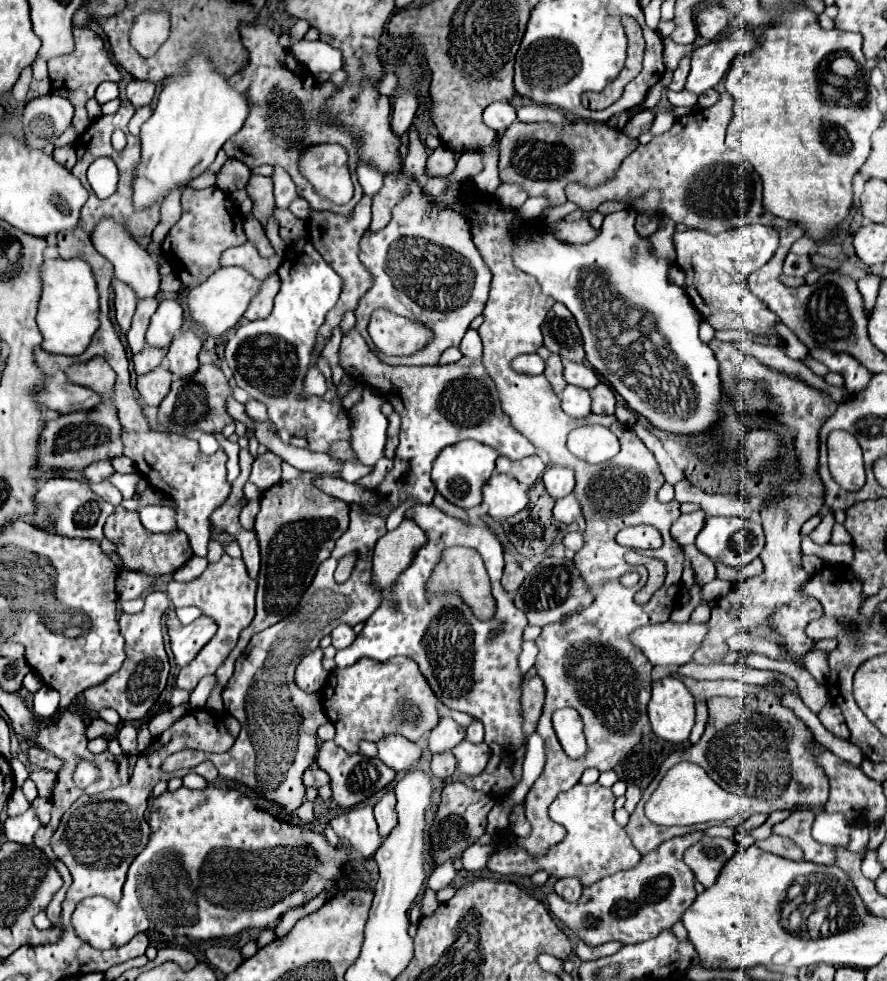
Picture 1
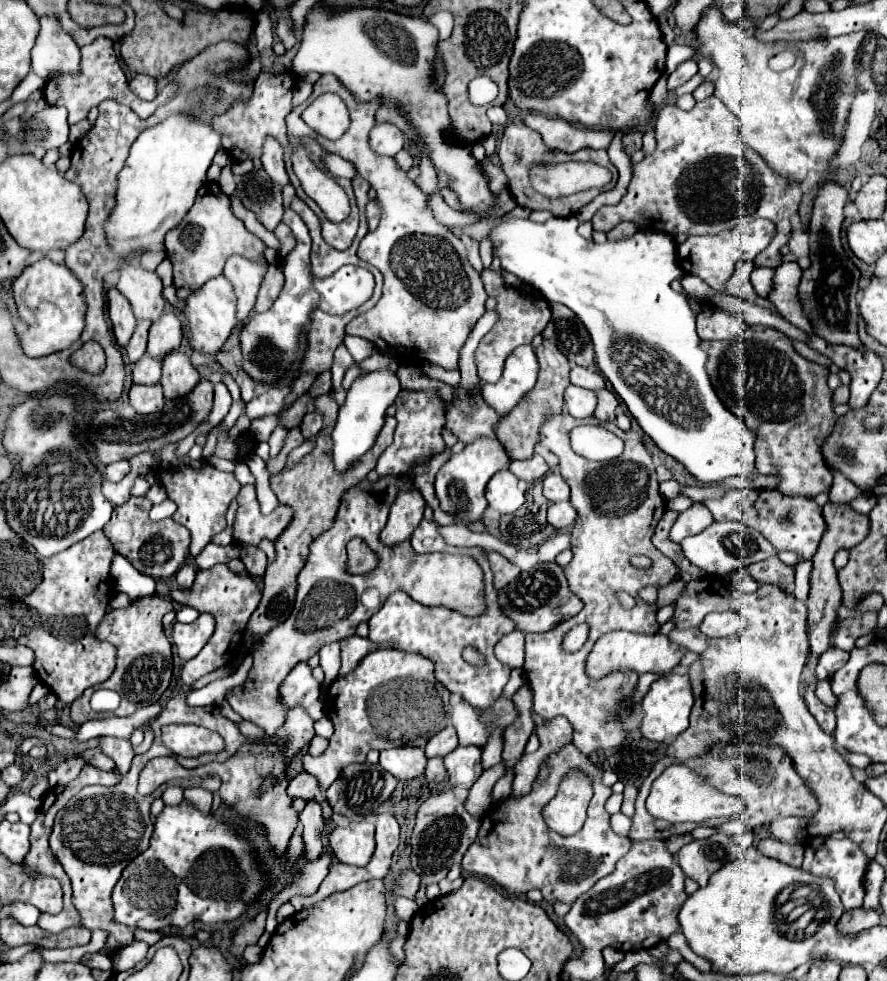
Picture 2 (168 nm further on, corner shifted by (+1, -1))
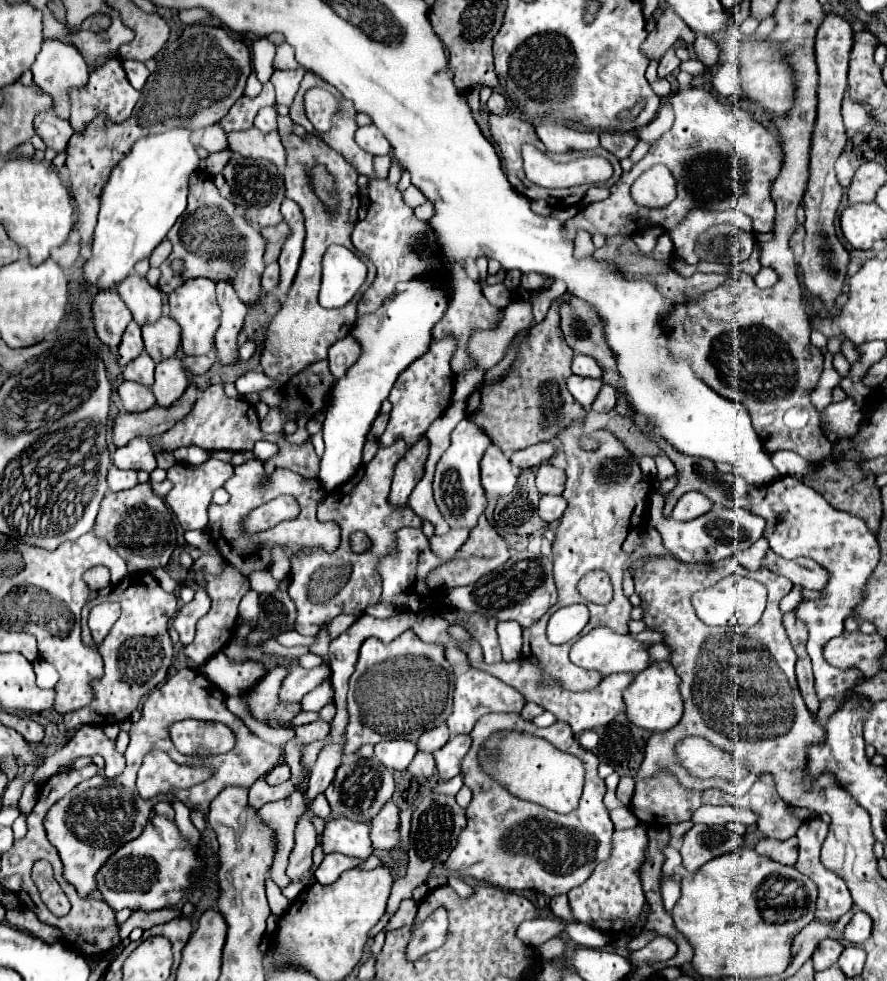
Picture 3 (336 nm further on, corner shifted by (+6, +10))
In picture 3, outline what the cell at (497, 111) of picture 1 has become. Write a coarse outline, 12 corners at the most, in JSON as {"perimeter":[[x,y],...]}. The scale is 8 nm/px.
{"perimeter":[[500,93],[488,99],[488,111],[500,115],[506,107],[506,99]]}

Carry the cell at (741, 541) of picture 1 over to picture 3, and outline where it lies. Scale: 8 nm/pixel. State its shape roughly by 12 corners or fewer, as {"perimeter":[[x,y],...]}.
{"perimeter":[[649,495],[648,521],[684,563],[716,563],[762,537],[744,509],[714,507],[680,523]]}

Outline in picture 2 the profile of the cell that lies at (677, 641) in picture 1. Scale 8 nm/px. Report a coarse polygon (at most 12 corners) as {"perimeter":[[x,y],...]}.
{"perimeter":[[603,634],[585,660],[593,680],[617,670],[667,674],[687,650],[663,634]]}

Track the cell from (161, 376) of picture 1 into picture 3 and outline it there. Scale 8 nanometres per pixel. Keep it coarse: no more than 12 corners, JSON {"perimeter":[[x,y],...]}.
{"perimeter":[[122,381],[126,411],[146,411],[156,403],[150,387]]}

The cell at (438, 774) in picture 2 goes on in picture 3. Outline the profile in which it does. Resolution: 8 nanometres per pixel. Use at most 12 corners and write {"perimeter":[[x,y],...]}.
{"perimeter":[[418,751],[408,771],[414,777],[432,777],[432,753]]}

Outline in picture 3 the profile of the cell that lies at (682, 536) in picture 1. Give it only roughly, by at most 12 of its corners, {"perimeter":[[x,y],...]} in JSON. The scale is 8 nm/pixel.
{"perimeter":[[688,491],[678,499],[672,519],[690,521],[708,513],[712,501]]}

